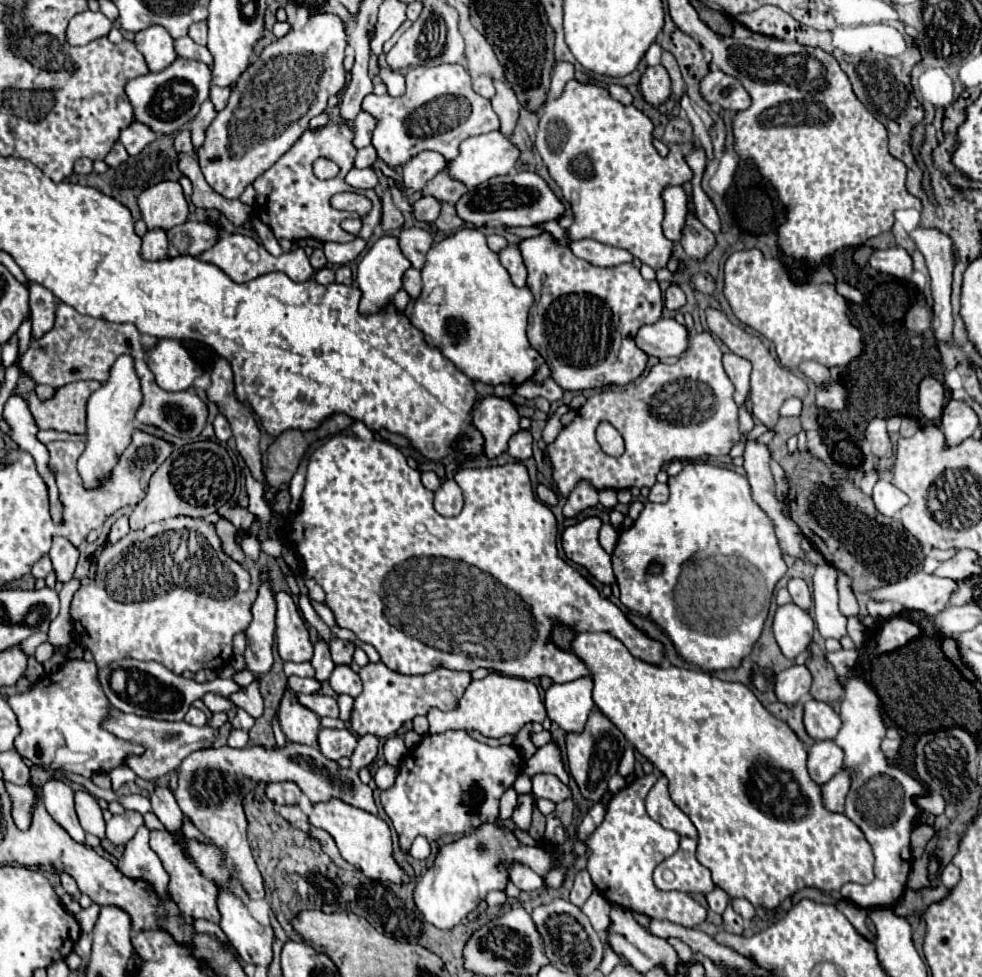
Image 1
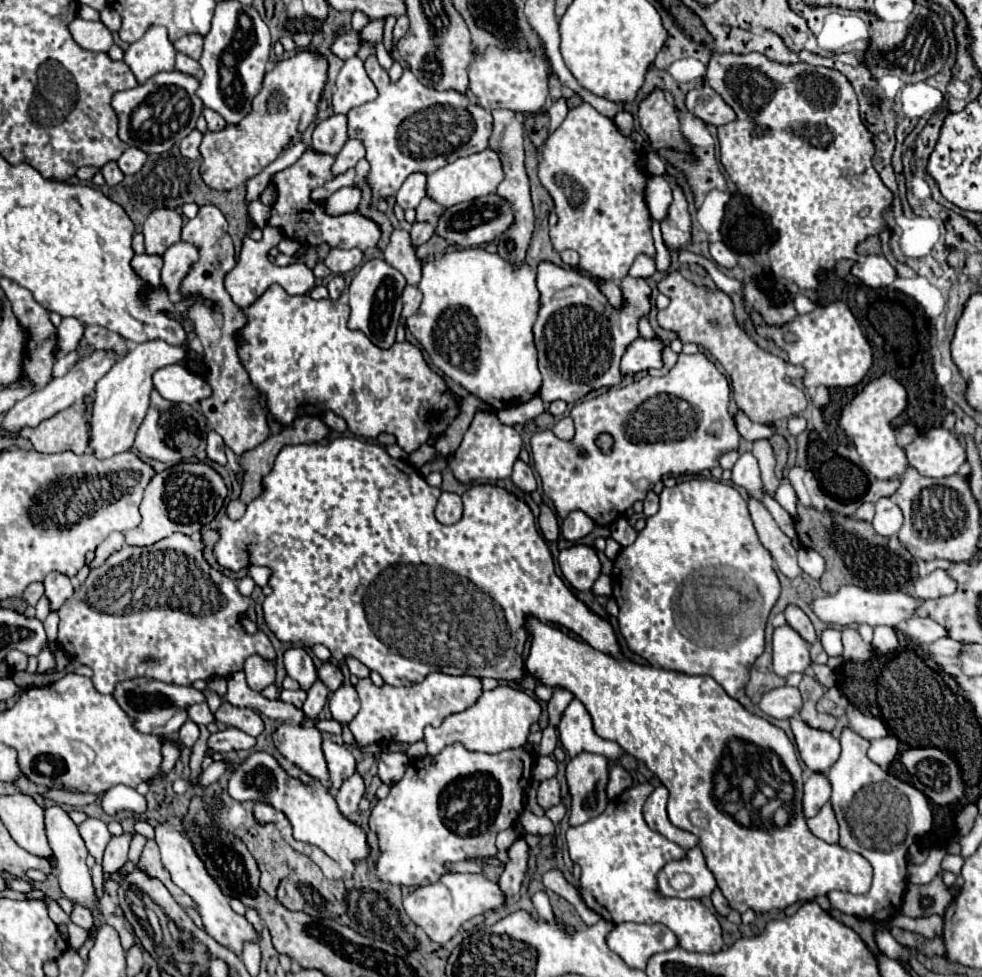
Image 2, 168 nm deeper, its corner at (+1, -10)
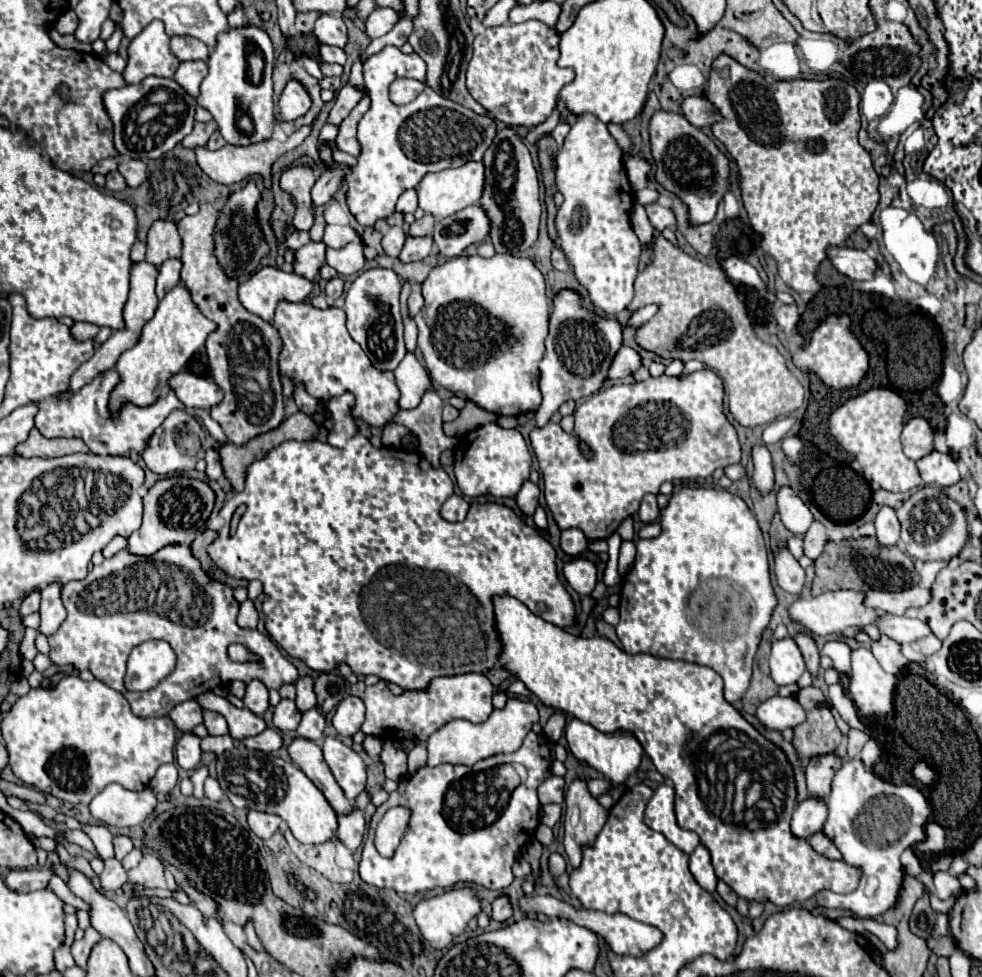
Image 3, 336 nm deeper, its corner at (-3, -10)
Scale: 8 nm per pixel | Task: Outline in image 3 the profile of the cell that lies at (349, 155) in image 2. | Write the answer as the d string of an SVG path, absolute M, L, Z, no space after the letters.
M336 163L332 165L332 169L320 175L320 179L312 189L312 201L316 207L330 201L330 197L340 189L340 185L344 183L344 169L348 169L346 163Z

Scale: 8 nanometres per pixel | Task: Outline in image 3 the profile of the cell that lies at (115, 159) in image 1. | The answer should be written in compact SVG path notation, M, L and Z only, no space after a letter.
M112 171L106 175L106 189L108 191L122 191L124 187L126 187L126 181L118 171Z

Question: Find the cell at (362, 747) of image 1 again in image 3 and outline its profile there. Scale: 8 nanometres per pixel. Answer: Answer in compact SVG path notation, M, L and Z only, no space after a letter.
M352 807L350 813L346 815L338 815L338 839L348 847L348 849L356 849L362 839L364 839L364 811L358 807Z

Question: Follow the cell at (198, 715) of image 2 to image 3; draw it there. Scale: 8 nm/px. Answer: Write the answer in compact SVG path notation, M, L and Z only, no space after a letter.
M184 701L170 711L170 719L174 721L174 725L180 731L192 731L196 725L202 723L202 719L204 719L202 713L204 711L196 701Z

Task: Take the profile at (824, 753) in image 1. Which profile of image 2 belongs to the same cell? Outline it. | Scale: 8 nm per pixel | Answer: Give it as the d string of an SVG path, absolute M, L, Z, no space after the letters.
M820 773L810 775L810 779L804 783L804 799L802 799L804 817L806 819L814 817L828 801L830 801L830 789L826 775Z

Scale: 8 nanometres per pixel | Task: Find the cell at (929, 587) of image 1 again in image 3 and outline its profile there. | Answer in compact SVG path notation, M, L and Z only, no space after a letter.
M854 589L828 591L818 597L798 599L790 607L790 615L796 621L798 629L808 631L812 635L830 635L830 633L842 633L846 627L876 625L876 617L880 617L876 609L868 609L864 605L864 591L854 591Z

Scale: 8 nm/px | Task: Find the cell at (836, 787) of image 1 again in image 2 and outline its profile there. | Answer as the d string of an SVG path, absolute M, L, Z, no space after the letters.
M830 803L824 805L824 809L820 809L820 813L812 817L812 821L808 821L808 829L826 843L838 843L838 825Z

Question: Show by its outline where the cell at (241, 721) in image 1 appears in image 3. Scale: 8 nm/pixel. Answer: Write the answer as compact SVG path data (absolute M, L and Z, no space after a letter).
M266 729L264 733L256 735L256 737L246 737L240 741L244 747L248 749L256 749L256 751L262 751L262 753L272 753L272 751L278 751L280 745L282 745L282 737L278 731L274 729Z

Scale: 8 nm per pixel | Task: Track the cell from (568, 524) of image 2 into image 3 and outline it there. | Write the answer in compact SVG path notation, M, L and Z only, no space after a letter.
M566 529L566 531L562 531L560 547L566 555L578 557L588 547L588 539L584 537L584 533L580 533L580 529Z

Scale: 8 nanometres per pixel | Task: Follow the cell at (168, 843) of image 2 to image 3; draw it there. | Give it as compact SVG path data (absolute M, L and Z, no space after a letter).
M186 881L186 885L180 883L178 887L180 887L180 891L184 891L192 899L192 903L204 915L204 921L208 921L212 917L218 919L218 905L216 905L216 901L212 901L212 897L204 897L204 893L200 893L194 885L190 885L190 881Z

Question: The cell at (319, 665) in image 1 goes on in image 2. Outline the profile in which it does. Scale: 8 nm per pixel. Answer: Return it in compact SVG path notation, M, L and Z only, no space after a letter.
M316 681L312 685L312 689L308 691L308 699L302 707L302 713L304 713L304 719L300 725L310 725L318 719L322 707L326 705L326 699L328 699L328 689L324 689L324 683L322 681Z

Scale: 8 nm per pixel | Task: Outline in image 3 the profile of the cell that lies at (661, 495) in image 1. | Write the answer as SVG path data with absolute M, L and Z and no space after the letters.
M646 495L642 499L642 505L640 505L638 513L640 513L640 519L644 523L654 523L658 519L658 513L660 513L658 503L656 503L656 495Z

